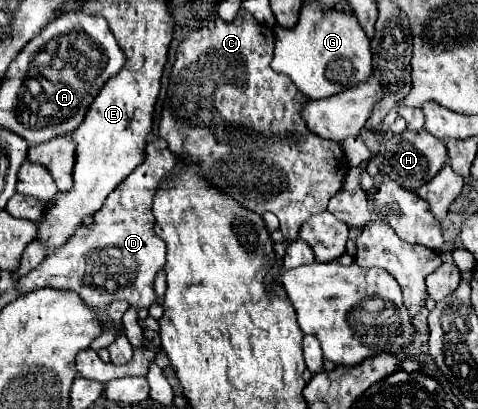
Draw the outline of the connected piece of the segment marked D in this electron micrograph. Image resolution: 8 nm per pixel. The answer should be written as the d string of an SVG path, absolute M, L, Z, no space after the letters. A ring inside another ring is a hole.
M162 138L148 142L146 162L142 166L138 166L138 170L134 170L134 174L130 174L130 178L126 178L126 182L122 182L122 186L116 186L116 190L106 198L106 202L98 210L98 214L94 214L94 224L92 226L82 224L76 230L74 238L70 238L70 242L66 242L66 246L62 246L62 250L58 250L58 254L48 254L36 270L22 276L16 284L16 290L20 294L36 290L36 288L74 290L90 308L96 308L96 310L104 310L110 302L116 302L116 300L126 300L136 310L152 306L156 300L152 284L154 284L156 274L166 264L166 246L162 246L162 242L158 242L158 238L154 238L152 198L154 198L162 178L172 172L174 164L176 164L176 156L174 156L174 152L170 152L168 144Z

